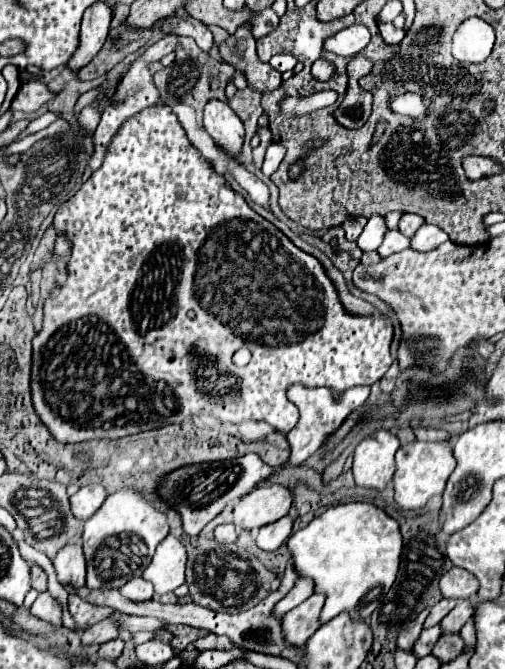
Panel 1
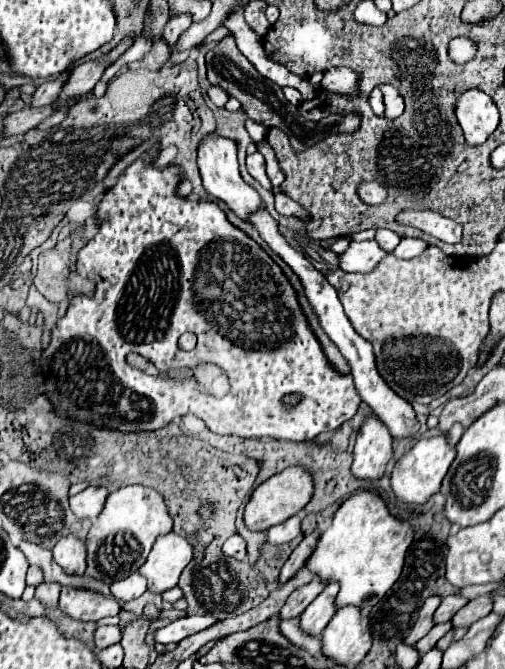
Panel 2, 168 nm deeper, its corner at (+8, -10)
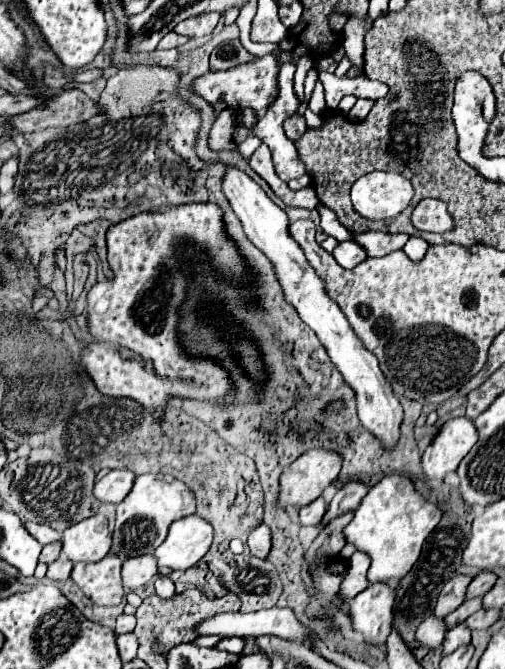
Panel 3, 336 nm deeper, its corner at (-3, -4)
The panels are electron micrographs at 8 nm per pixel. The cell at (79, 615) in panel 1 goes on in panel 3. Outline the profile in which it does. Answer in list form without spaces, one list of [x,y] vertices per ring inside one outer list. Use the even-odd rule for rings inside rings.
[[[111,554],[95,564],[79,562],[71,572],[71,580],[93,604],[117,606],[125,596],[121,586],[121,564],[123,560]]]

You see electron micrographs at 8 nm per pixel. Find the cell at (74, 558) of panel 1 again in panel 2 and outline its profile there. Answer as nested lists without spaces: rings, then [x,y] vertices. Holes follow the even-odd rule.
[[[64,536],[52,548],[56,564],[60,564],[68,574],[84,574],[86,570],[86,542],[78,536]]]

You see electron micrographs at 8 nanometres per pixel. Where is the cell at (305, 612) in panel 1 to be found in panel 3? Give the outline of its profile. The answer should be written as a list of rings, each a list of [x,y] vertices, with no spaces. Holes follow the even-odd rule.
[[[355,552],[351,556],[351,562],[347,562],[347,570],[345,570],[345,576],[343,576],[341,588],[339,588],[339,600],[341,602],[351,602],[363,588],[369,586],[367,566],[369,566],[367,554]]]

